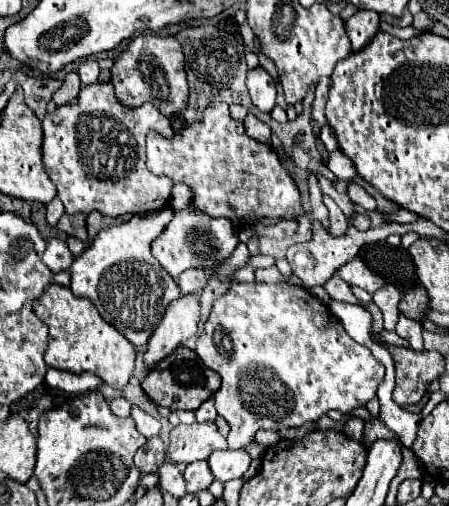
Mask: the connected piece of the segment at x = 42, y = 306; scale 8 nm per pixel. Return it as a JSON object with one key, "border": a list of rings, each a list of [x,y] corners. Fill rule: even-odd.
{"border":[[[50,284],[46,292],[34,300],[36,316],[48,324],[50,342],[44,354],[44,360],[50,368],[66,372],[94,372],[112,388],[124,388],[132,376],[136,348],[102,320],[96,306],[86,298],[76,298],[70,288],[60,284]]]}

